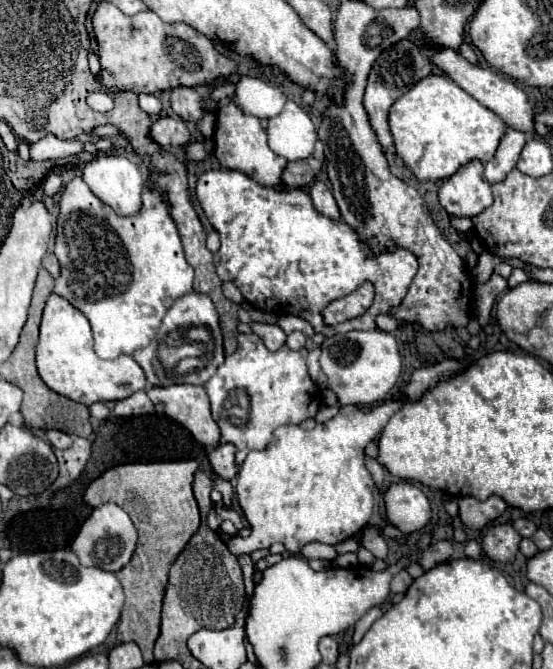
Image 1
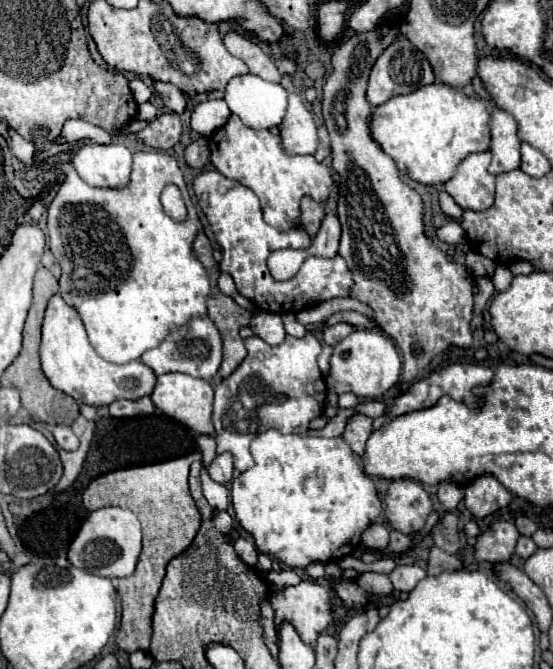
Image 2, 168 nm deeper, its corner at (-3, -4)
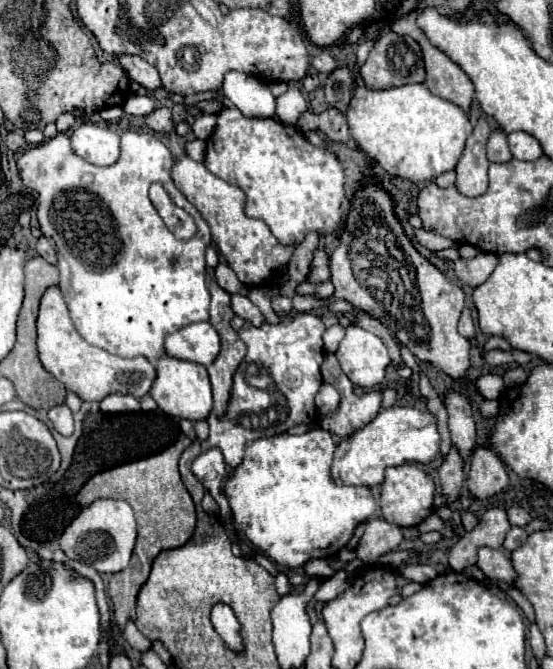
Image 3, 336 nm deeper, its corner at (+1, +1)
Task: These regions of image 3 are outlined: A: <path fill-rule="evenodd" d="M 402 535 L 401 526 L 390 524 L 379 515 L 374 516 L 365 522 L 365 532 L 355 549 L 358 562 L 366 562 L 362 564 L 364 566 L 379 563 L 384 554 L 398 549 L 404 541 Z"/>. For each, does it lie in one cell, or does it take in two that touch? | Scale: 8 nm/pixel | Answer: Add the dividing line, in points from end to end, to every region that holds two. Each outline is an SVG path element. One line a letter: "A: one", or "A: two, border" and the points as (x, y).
A: one

